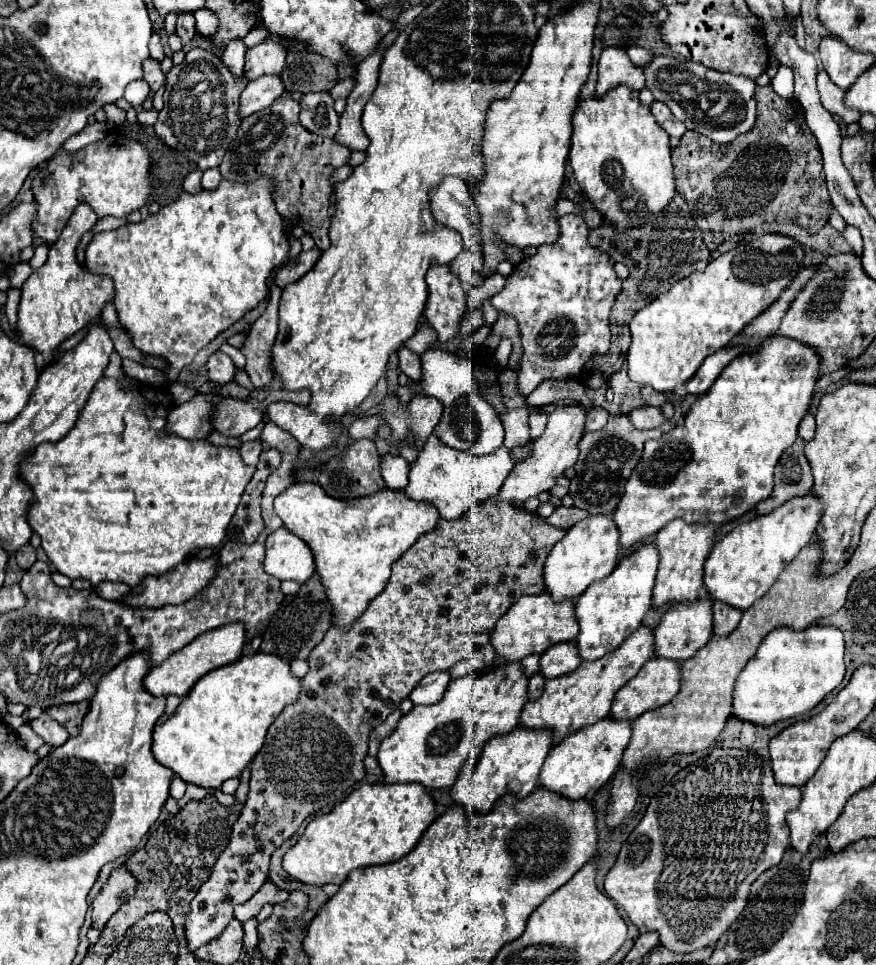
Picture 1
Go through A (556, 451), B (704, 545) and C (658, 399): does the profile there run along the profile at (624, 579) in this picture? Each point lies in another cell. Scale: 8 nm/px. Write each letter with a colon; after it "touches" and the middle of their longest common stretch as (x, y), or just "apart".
A: apart
B: touches (656, 571)
C: apart

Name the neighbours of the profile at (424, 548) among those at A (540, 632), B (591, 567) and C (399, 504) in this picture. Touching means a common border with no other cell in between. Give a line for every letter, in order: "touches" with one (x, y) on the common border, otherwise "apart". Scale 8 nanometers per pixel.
A: touches (503, 615)
B: touches (545, 561)
C: touches (388, 579)

